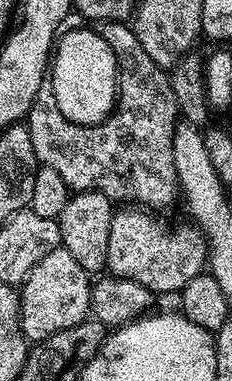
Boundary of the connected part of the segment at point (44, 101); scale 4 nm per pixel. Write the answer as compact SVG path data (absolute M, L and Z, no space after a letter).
M104 23L101 32L112 47L113 54L116 55L118 92L114 111L100 124L87 127L71 126L67 128L67 136L51 136L51 114L53 116L55 107L54 92L51 89L50 79L43 79L41 90L37 90L37 98L25 121L29 138L33 138L36 161L44 168L57 170L57 174L65 178L68 188L75 192L100 192L109 197L112 202L130 202L147 210L167 208L181 196L173 160L173 136L179 108L175 105L171 81L168 73L159 68L157 62L149 58L149 54L145 54L141 42L137 42L134 31L126 23Z

